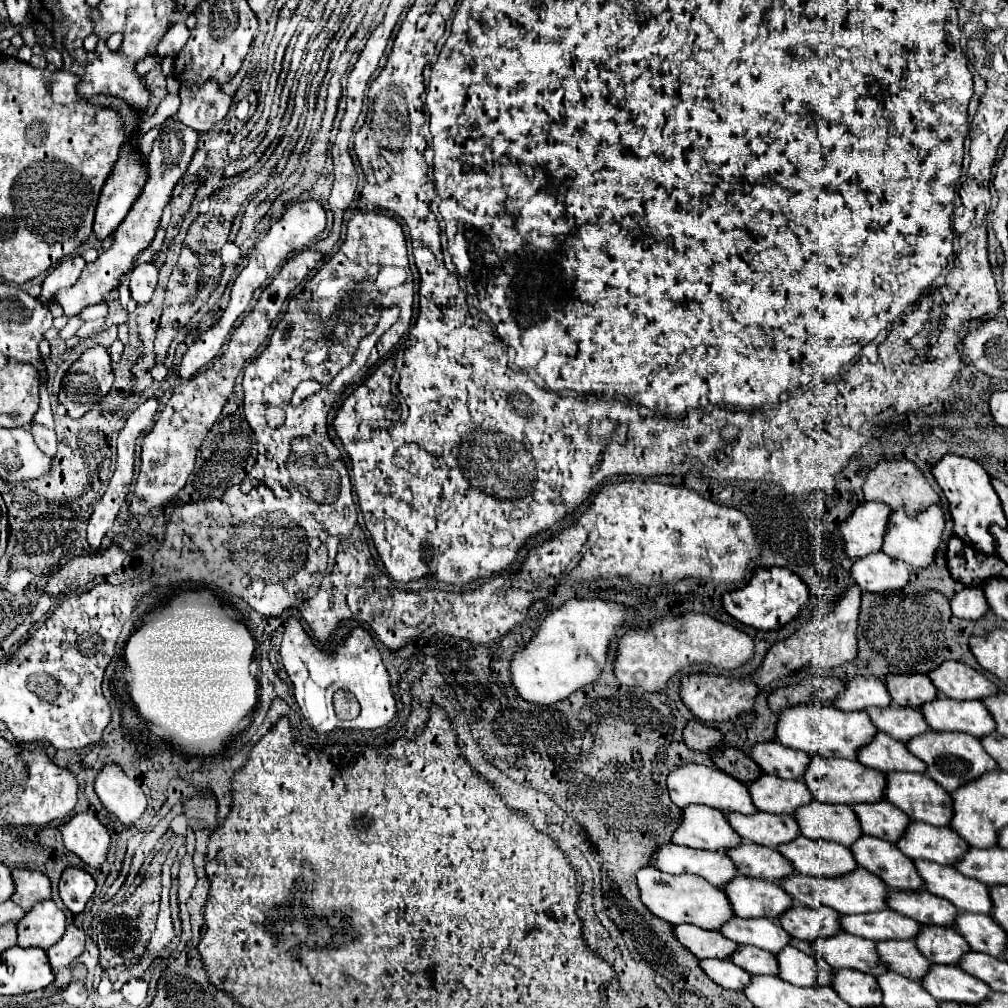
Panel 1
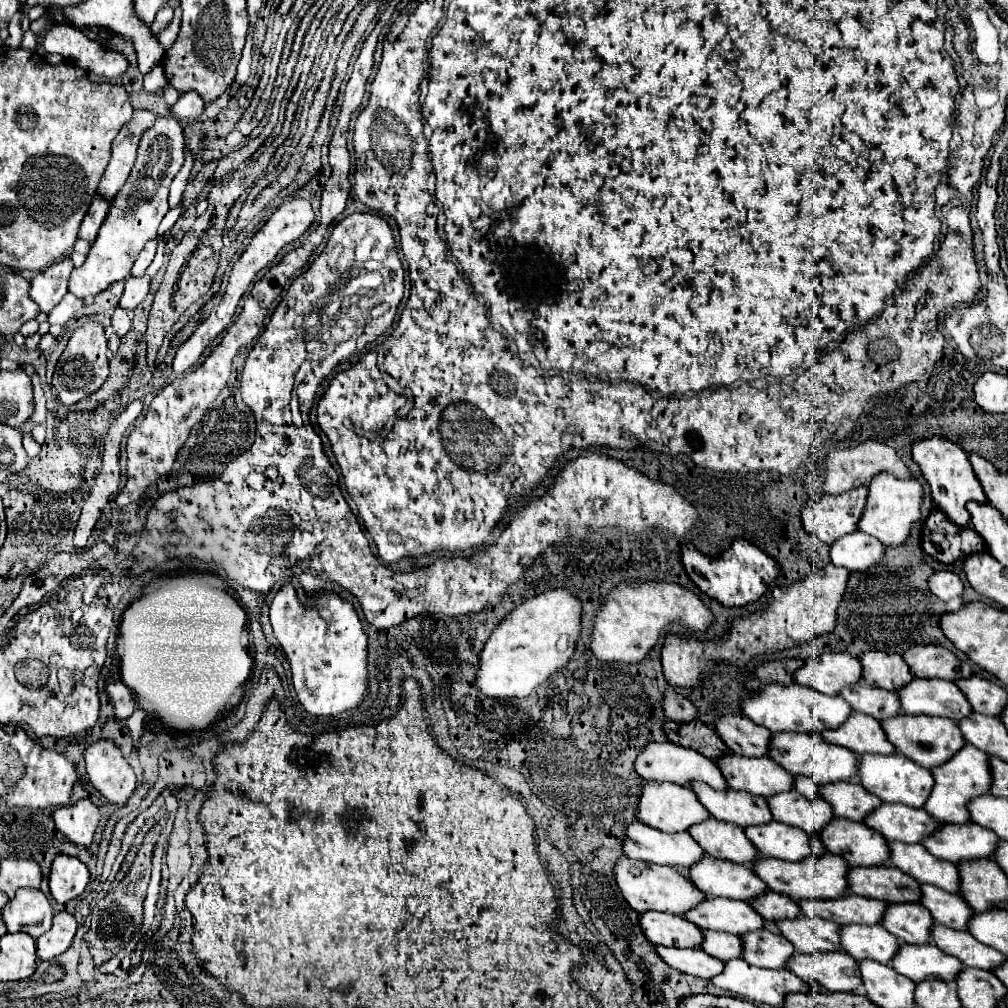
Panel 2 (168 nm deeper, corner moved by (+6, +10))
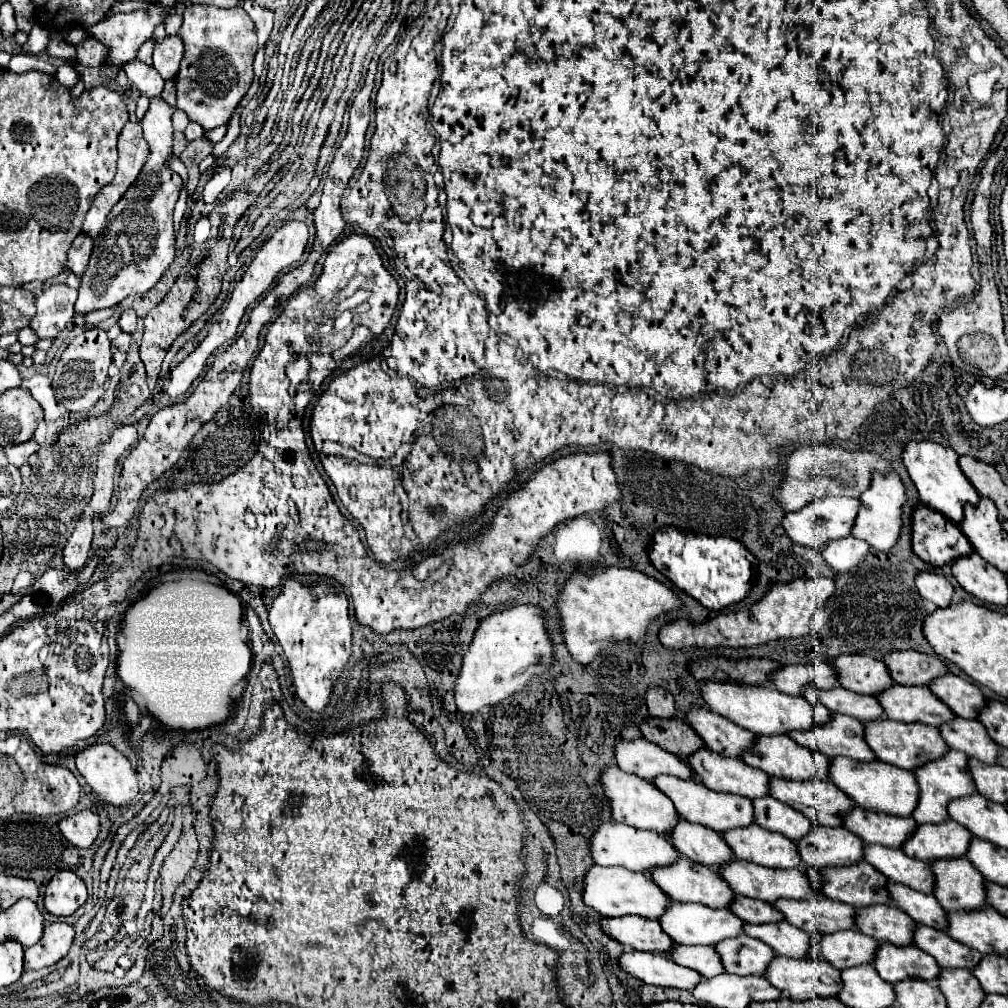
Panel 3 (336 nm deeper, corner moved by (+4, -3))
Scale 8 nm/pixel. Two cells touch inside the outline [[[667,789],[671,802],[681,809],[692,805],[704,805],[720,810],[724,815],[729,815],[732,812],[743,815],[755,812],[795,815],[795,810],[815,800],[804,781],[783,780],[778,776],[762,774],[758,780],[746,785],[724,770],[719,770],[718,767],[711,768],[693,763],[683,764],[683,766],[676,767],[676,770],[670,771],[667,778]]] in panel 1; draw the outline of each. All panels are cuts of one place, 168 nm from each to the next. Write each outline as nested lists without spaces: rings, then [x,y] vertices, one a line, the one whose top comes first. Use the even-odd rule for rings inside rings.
[[[693,763],[678,766],[676,770],[670,771],[668,774],[667,789],[671,802],[674,802],[675,806],[681,809],[692,805],[704,805],[720,810],[724,815],[729,815],[732,812],[743,815],[759,812],[754,806],[748,786],[715,766],[711,768],[703,764]]]
[[[762,774],[747,786],[759,812],[795,815],[795,810],[815,800],[804,781],[783,780],[771,774]]]

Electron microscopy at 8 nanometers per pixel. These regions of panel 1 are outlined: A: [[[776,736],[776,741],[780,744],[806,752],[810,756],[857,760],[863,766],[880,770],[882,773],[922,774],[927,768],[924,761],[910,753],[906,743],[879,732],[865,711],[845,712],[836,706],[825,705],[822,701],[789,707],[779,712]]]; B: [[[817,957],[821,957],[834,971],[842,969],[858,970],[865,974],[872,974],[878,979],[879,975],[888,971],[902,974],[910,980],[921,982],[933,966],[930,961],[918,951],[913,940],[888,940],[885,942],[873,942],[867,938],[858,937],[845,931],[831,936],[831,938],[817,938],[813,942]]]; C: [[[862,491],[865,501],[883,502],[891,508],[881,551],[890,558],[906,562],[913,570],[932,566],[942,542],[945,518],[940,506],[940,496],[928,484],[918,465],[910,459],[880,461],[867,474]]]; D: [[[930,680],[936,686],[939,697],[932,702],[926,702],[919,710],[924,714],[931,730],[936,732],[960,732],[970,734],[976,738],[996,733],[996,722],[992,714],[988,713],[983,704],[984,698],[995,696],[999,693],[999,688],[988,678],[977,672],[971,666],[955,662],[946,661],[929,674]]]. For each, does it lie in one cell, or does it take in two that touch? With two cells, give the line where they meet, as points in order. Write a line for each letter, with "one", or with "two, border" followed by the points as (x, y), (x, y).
A: two, border (878, 730), (872, 739), (857, 752), (857, 759)
B: two, border (877, 943), (878, 957), (889, 970)
C: two, border (939, 505), (929, 505), (913, 516), (900, 507), (891, 510)
D: two, border (939, 695), (959, 700), (980, 699), (982, 701)

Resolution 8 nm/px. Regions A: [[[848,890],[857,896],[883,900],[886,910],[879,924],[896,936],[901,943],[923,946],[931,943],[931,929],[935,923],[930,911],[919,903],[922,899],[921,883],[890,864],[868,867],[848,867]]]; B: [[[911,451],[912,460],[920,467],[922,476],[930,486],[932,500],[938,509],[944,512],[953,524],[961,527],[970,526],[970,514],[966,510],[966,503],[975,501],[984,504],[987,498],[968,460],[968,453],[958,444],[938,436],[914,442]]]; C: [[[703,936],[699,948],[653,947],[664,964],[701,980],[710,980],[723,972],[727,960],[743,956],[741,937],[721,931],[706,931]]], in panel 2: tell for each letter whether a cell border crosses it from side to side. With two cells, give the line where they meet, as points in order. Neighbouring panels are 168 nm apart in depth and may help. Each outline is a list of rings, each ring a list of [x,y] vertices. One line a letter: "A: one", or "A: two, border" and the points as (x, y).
A: two, border (887, 903), (903, 902), (918, 903)
B: one
C: two, border (698, 948), (711, 955), (724, 962)

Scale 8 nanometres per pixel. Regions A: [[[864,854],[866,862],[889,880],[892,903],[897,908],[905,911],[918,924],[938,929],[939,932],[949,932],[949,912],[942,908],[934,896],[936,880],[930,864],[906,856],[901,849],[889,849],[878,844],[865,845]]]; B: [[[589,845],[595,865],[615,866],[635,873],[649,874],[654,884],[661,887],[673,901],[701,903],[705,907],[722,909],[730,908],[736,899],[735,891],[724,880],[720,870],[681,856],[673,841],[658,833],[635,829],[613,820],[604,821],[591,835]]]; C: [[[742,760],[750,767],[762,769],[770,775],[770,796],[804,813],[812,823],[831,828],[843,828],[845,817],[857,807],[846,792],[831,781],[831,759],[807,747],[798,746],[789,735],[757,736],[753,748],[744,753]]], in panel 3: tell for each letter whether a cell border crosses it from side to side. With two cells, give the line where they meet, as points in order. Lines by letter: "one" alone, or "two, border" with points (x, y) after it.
A: two, border (889, 882), (904, 884), (920, 892), (933, 895)
B: two, border (681, 857), (673, 864), (656, 867), (649, 874)
C: two, border (770, 778), (774, 776), (794, 780), (815, 778), (830, 780)

